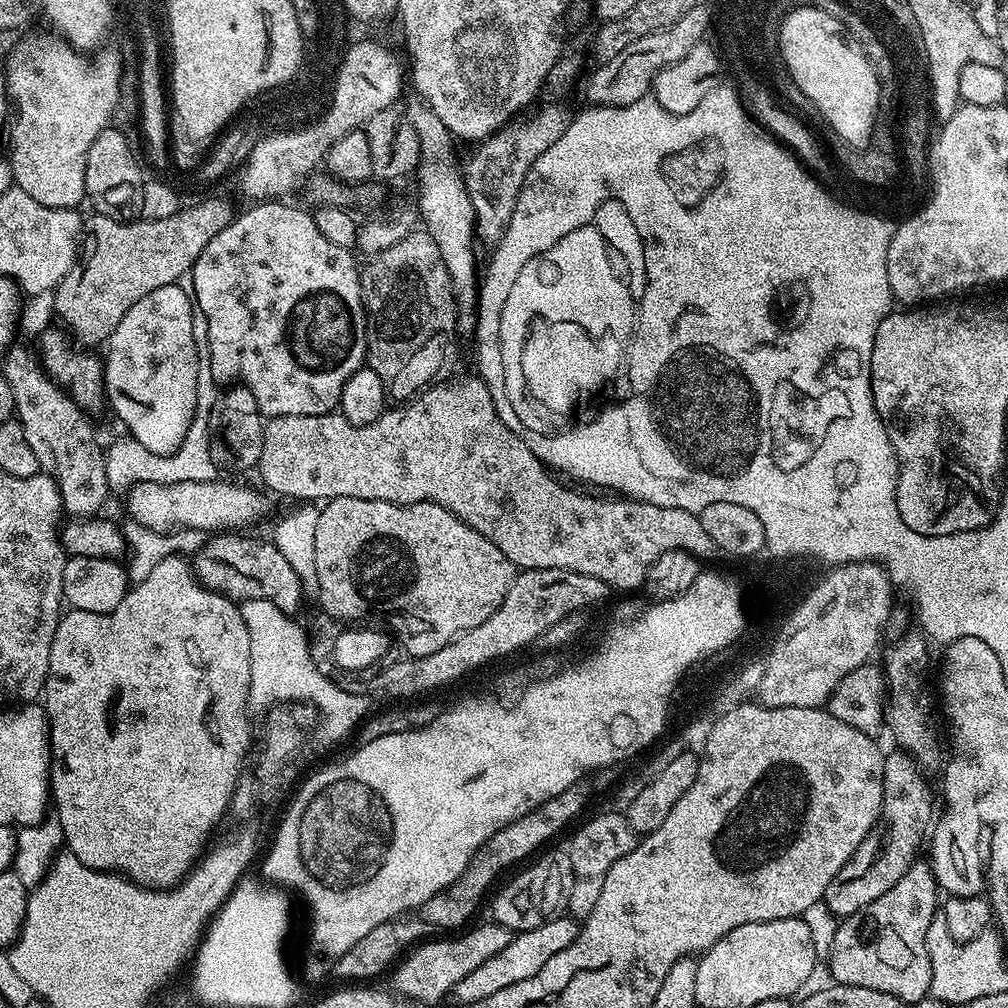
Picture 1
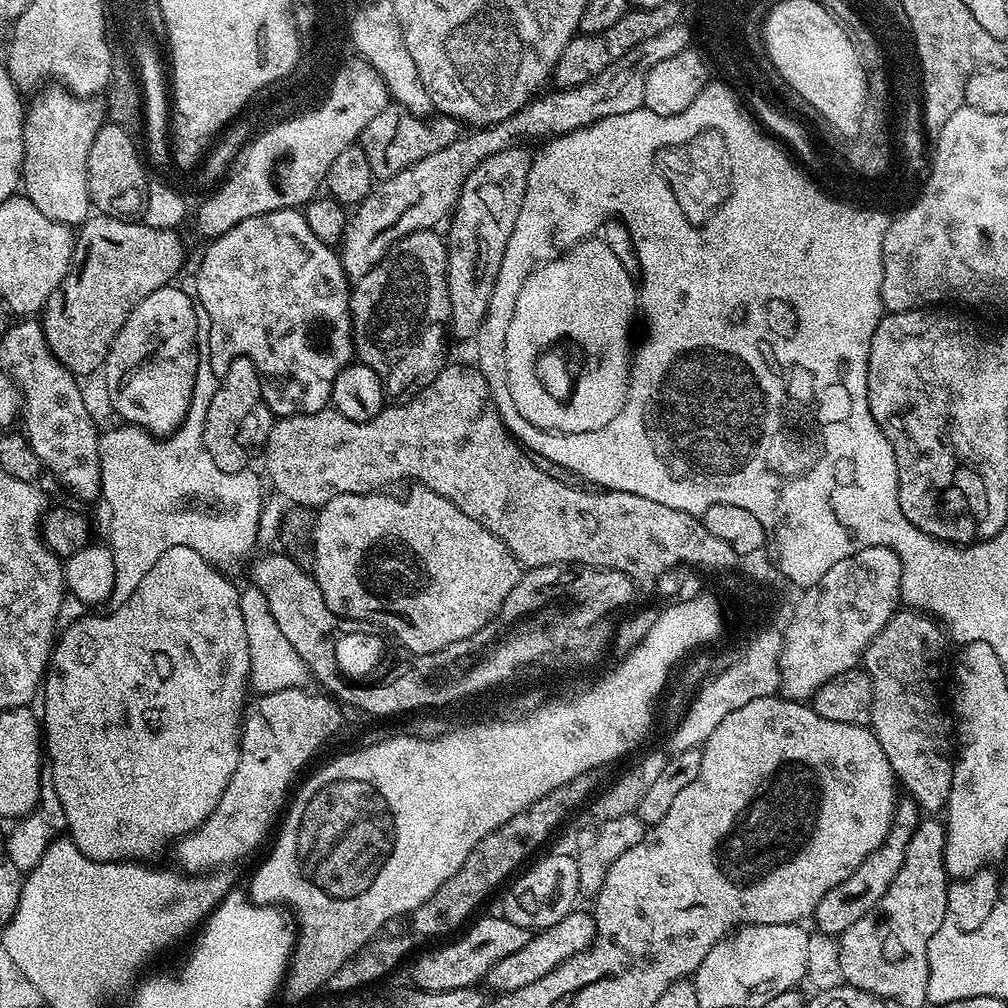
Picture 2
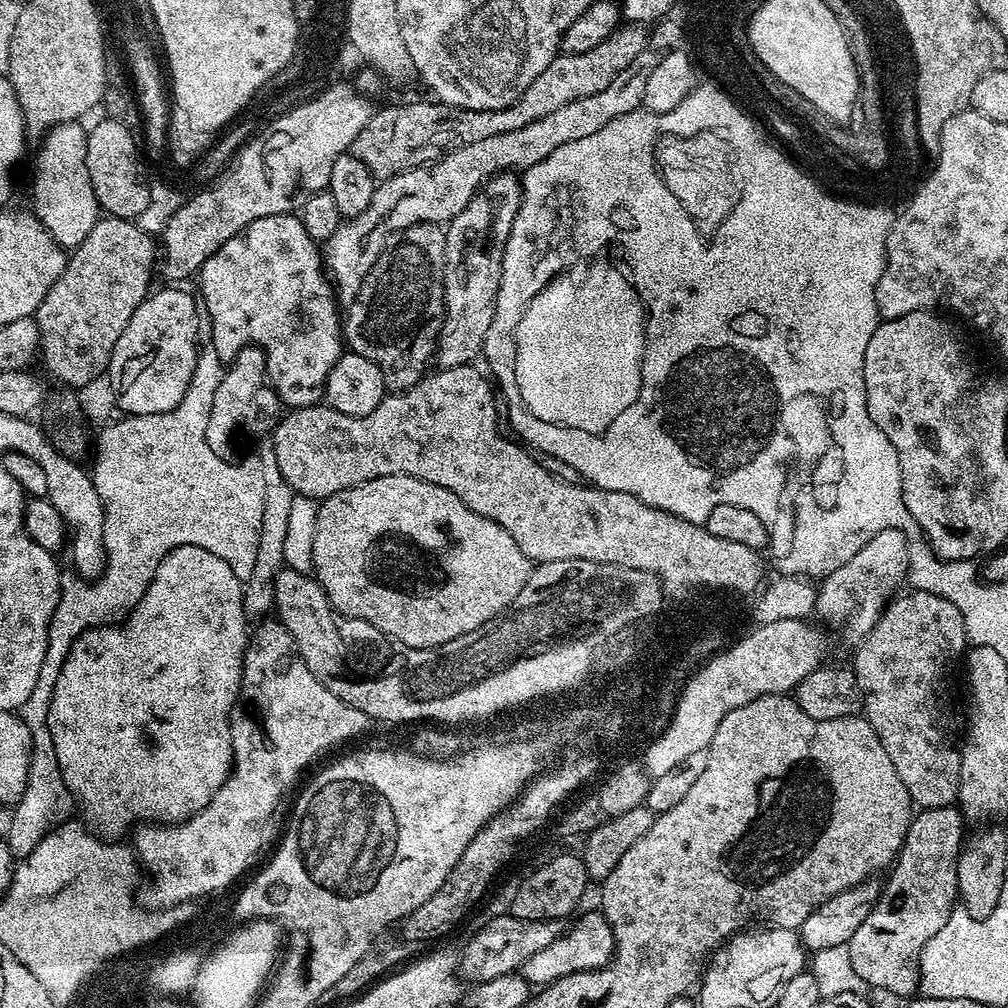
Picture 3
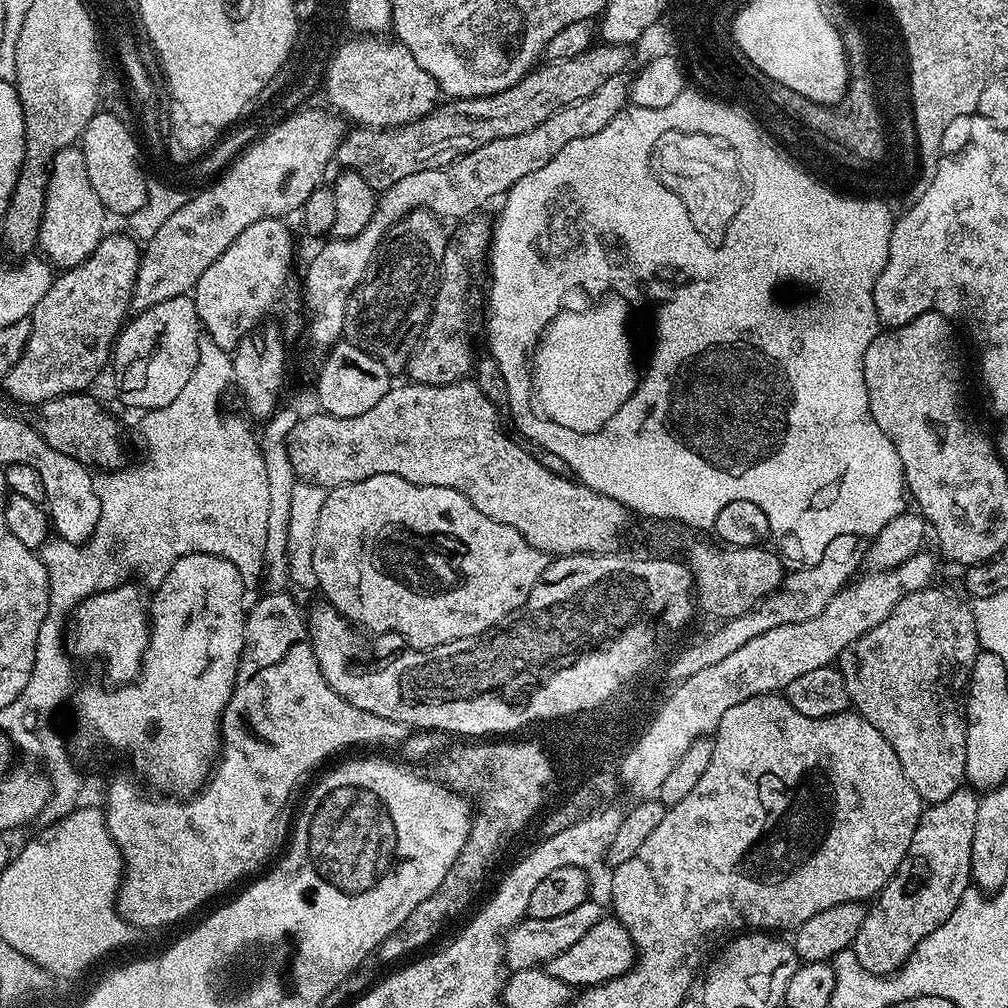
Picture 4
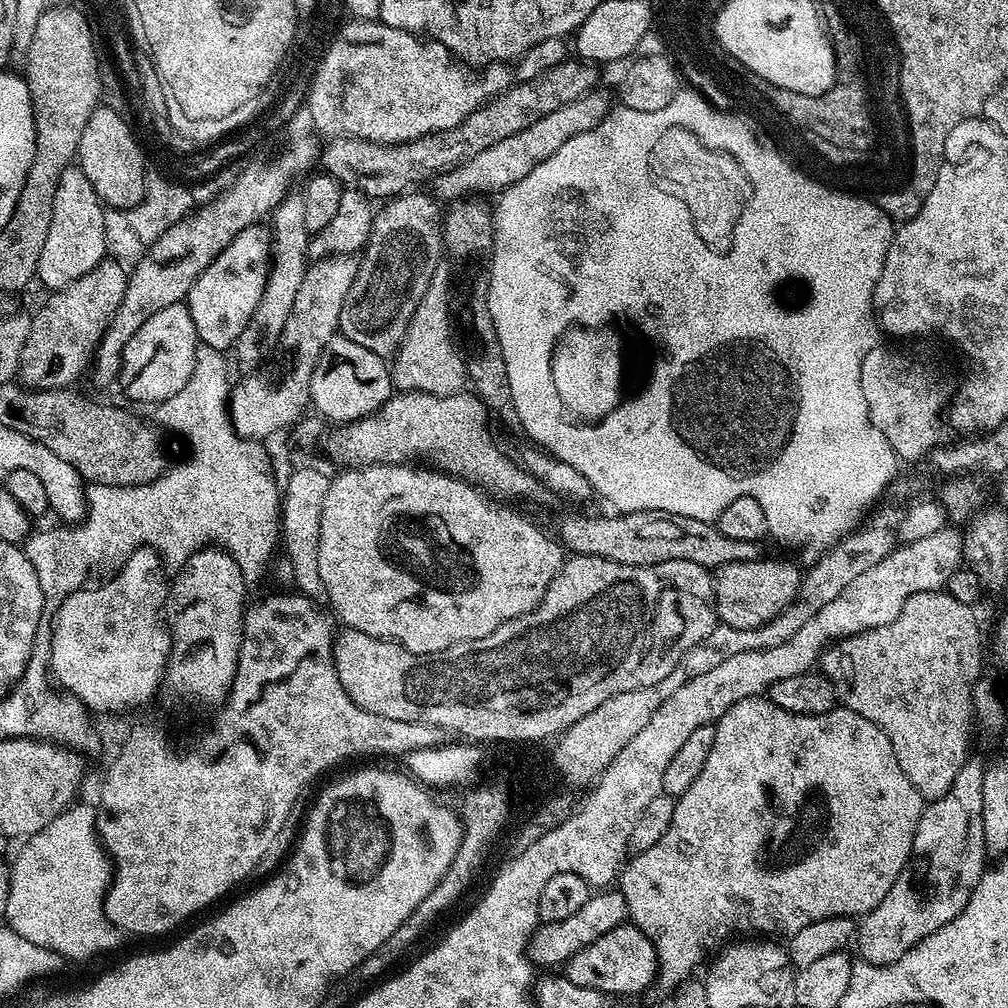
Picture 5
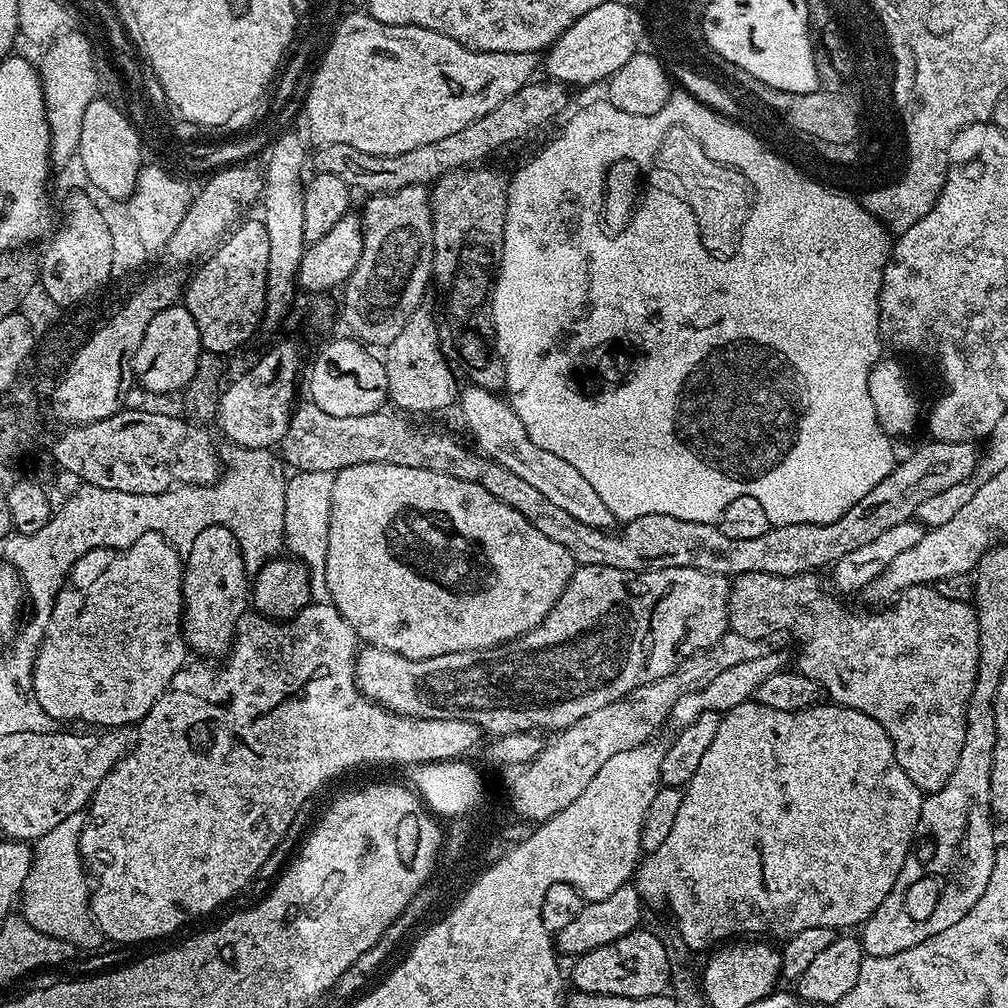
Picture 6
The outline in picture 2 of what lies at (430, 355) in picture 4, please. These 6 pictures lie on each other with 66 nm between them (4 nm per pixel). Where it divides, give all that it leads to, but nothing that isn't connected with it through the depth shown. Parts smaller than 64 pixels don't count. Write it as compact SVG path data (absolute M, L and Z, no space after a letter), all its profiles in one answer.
M524 146L507 148L498 154L492 154L490 158L486 158L480 162L478 166L474 166L474 170L470 170L470 174L462 186L460 197L456 199L454 215L451 217L450 223L447 225L447 228L449 228L448 232L446 231L446 243L448 246L448 289L450 290L450 310L452 311L450 332L453 337L456 335L460 340L469 339L468 341L471 341L473 338L479 336L480 327L488 313L490 298L494 294L494 286L498 282L498 270L502 270L502 258L506 254L506 242L510 242L510 234L514 234L514 222L518 222L518 210L522 210L522 198L526 194L526 182L528 181L528 175L532 169L532 161L534 159L533 153L528 153L528 150L529 149Z

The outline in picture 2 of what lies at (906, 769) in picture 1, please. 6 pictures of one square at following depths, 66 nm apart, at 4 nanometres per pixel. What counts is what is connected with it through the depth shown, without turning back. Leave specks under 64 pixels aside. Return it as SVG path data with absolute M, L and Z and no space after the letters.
M904 798L897 803L896 813L892 819L892 829L889 830L888 837L882 842L879 850L870 853L866 862L862 862L862 866L858 866L858 870L854 870L850 878L838 882L834 890L826 890L826 894L822 894L822 902L818 902L814 921L816 920L817 926L820 927L817 929L823 935L838 938L843 932L850 930L850 926L854 926L854 922L858 922L858 918L862 918L862 914L869 912L880 901L882 894L890 890L894 882L894 874L902 870L904 851L910 842L912 831L921 819L922 812L917 808L915 800Z

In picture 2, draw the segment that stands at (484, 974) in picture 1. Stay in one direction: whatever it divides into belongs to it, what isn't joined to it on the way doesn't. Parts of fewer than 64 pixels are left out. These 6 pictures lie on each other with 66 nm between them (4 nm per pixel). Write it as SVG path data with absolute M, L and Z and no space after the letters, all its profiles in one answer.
M574 910L566 914L562 922L549 928L539 929L535 934L529 935L526 946L522 946L522 950L502 958L502 962L494 962L486 977L486 984L493 988L493 993L503 994L522 990L522 986L530 986L530 982L538 982L538 978L546 978L546 974L562 966L566 958L574 958L574 954L585 952L596 936L596 917L591 911L580 911Z

